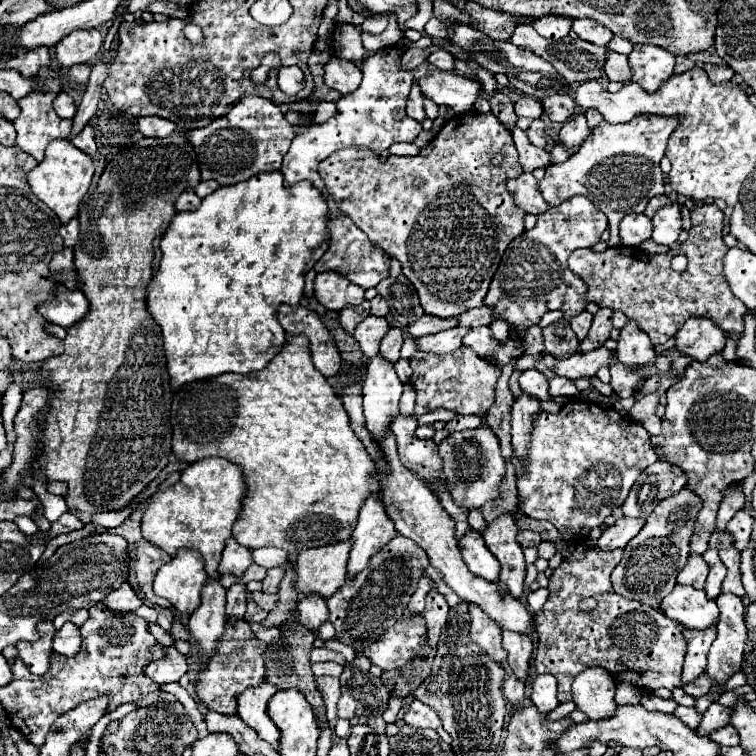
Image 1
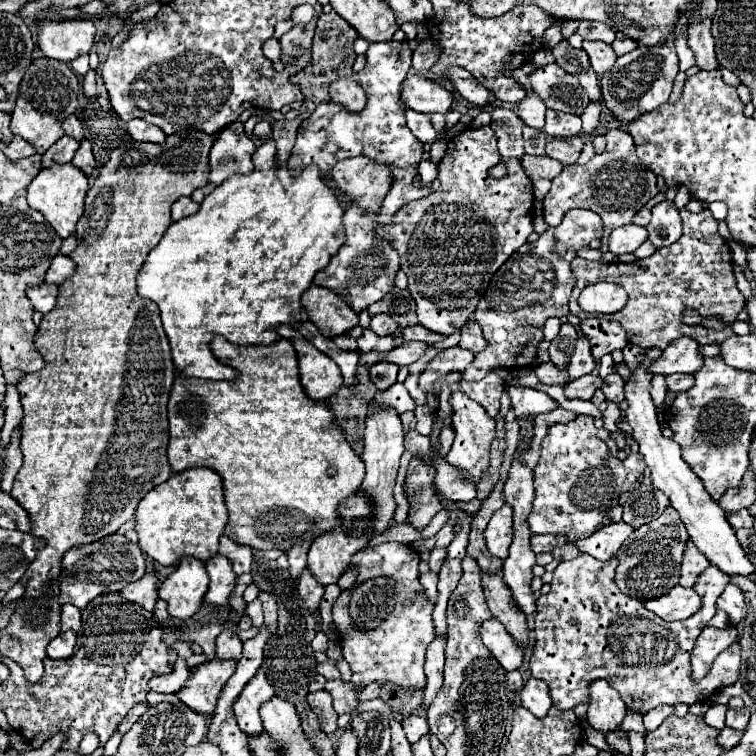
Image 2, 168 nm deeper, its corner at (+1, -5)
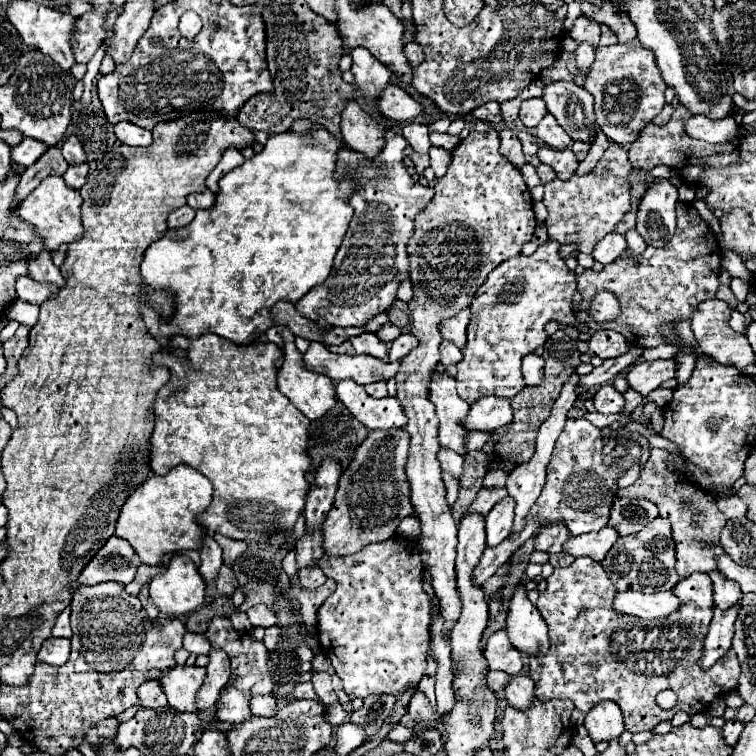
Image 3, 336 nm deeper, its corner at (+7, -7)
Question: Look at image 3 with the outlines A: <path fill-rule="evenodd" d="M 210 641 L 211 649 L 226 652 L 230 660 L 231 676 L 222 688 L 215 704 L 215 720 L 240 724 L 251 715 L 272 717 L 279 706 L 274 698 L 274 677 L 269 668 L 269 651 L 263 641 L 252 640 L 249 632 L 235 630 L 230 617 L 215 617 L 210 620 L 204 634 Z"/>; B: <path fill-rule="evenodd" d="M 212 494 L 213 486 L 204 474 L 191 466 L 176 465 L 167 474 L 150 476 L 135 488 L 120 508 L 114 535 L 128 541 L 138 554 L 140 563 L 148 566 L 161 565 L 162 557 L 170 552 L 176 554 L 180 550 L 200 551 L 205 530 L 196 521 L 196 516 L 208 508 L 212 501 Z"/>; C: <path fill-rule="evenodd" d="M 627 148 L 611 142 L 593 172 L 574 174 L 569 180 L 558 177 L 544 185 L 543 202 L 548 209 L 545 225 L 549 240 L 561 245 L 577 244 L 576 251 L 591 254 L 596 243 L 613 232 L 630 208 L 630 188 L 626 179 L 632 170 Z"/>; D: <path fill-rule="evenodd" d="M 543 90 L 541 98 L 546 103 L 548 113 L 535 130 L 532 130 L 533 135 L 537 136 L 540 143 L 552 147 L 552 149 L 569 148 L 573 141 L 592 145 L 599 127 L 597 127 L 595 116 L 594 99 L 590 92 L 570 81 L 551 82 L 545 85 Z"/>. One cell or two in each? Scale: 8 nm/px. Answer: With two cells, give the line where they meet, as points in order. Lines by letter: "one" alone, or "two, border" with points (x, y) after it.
A: two, border (272, 693), (255, 695), (248, 705), (251, 714)
B: one
C: one
D: two, border (548, 113), (561, 126), (573, 140)

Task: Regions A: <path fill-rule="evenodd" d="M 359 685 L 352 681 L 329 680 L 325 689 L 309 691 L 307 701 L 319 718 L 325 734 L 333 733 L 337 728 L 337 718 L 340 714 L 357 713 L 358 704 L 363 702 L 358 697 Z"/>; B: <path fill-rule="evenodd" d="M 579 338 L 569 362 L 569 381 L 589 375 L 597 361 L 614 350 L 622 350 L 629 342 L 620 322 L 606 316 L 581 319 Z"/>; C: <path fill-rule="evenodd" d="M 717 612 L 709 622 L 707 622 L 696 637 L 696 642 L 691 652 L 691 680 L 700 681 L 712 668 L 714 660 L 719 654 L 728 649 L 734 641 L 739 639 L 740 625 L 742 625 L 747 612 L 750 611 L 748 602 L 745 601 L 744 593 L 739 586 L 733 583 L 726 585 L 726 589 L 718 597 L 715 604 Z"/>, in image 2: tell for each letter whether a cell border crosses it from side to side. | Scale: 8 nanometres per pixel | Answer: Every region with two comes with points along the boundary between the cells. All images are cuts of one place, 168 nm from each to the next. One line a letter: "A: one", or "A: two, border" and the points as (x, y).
A: two, border (324, 689), (331, 695), (333, 709), (338, 714)
B: two, border (580, 333), (582, 332), (589, 340), (590, 353), (597, 360)
C: two, border (717, 610), (720, 609), (727, 616), (728, 623), (739, 630)

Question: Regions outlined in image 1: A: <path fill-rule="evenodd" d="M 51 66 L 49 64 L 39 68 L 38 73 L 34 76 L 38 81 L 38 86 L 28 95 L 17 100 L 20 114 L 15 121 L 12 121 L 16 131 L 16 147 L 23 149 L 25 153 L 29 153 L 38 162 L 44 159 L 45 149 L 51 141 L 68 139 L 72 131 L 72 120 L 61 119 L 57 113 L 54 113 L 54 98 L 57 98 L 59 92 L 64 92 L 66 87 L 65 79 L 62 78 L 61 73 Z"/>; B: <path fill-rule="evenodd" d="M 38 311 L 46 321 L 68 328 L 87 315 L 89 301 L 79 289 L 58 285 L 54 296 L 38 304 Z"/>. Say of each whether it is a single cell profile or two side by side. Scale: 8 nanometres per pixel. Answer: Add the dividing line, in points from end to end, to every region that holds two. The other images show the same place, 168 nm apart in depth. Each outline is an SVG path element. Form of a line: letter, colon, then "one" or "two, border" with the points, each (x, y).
A: one
B: one

